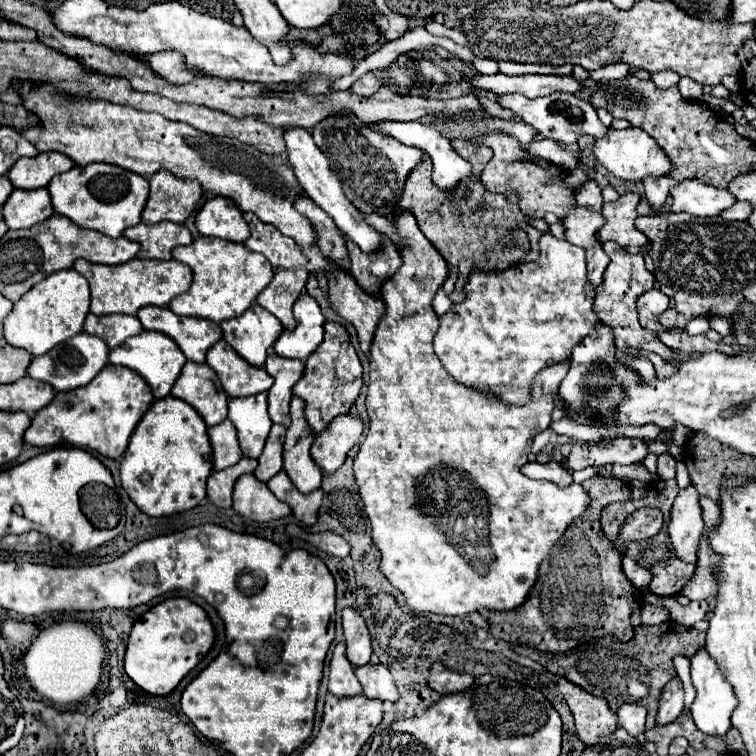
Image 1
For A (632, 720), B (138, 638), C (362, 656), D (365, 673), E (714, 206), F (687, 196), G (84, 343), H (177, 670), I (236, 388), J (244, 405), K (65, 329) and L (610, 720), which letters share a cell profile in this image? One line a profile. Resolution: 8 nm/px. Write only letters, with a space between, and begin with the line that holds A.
A
B H
C
D
E F
G
I
J
K
L

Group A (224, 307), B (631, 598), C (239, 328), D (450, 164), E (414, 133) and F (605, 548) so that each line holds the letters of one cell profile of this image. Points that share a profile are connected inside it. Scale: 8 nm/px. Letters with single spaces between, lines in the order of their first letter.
A
B F
C
D E

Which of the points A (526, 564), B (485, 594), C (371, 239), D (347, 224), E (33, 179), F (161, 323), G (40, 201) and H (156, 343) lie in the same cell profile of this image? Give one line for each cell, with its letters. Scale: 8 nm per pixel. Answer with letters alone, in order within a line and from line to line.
A B
C D
E
F
G
H

